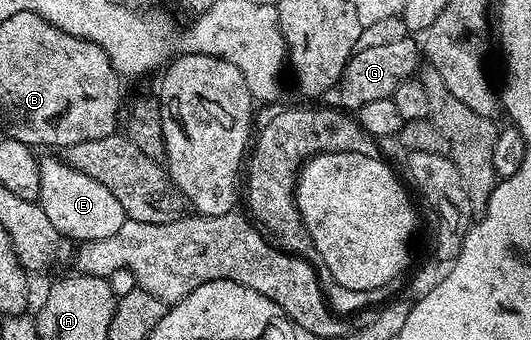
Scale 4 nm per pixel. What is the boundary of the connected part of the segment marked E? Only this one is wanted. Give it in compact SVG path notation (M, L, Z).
M42 156L38 169L39 204L62 238L74 237L77 243L98 241L115 235L123 227L127 219L123 207L103 183L72 169L63 159Z

